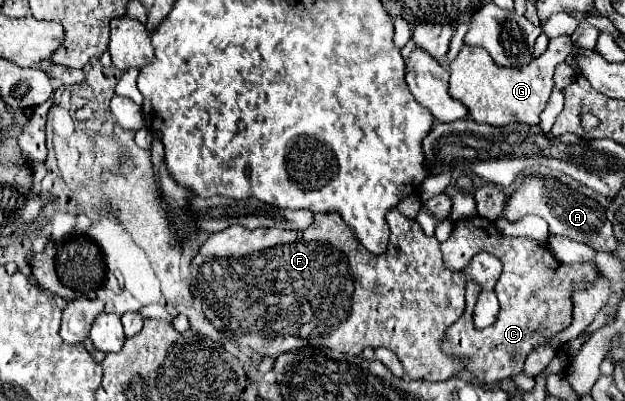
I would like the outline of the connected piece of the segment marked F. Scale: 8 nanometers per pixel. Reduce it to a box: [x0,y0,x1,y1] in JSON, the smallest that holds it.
[191,209,502,381]

